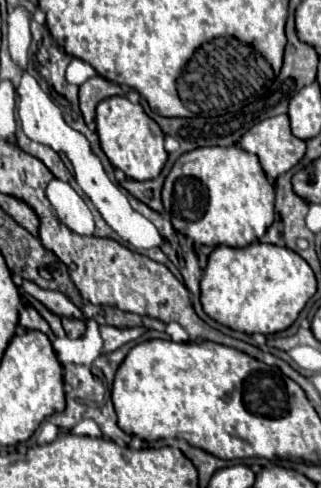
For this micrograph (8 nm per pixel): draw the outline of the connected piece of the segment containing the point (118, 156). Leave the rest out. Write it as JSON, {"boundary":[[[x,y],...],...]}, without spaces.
{"boundary":[[[123,96],[107,98],[97,104],[95,124],[101,150],[115,168],[125,172],[127,178],[145,182],[159,176],[161,168],[167,162],[167,152],[163,148],[163,132],[157,122],[143,112],[141,104],[133,104]]]}

